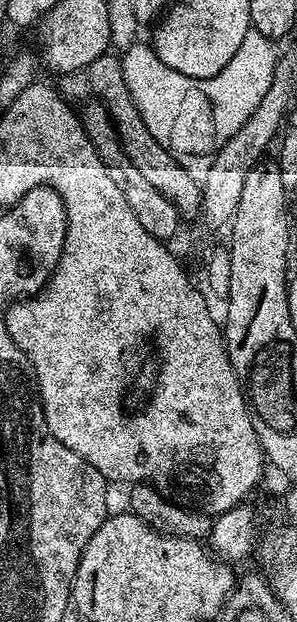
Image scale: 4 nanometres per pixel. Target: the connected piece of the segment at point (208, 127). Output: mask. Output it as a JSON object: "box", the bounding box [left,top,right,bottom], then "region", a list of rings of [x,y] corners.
{"box":[120,29,276,172],"region":[[[250,29],[233,59],[209,78],[191,78],[171,70],[148,44],[125,49],[120,63],[126,88],[130,88],[130,96],[139,105],[138,112],[142,112],[142,120],[146,120],[146,128],[150,128],[154,140],[189,170],[204,172],[216,151],[250,120],[250,112],[266,96],[276,72],[276,46],[273,39]]]}

